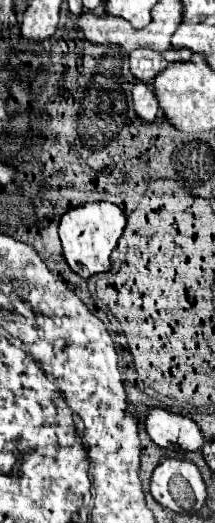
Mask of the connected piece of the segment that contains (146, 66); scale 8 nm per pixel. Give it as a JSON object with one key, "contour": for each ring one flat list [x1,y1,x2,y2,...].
{"contour":[[138,48,130,54,130,72,138,82,152,84,154,78,162,70,166,70,170,64,188,62,190,56,192,56,192,52,186,52,186,50,174,52,174,48,170,48,166,52,150,52,148,48]]}

